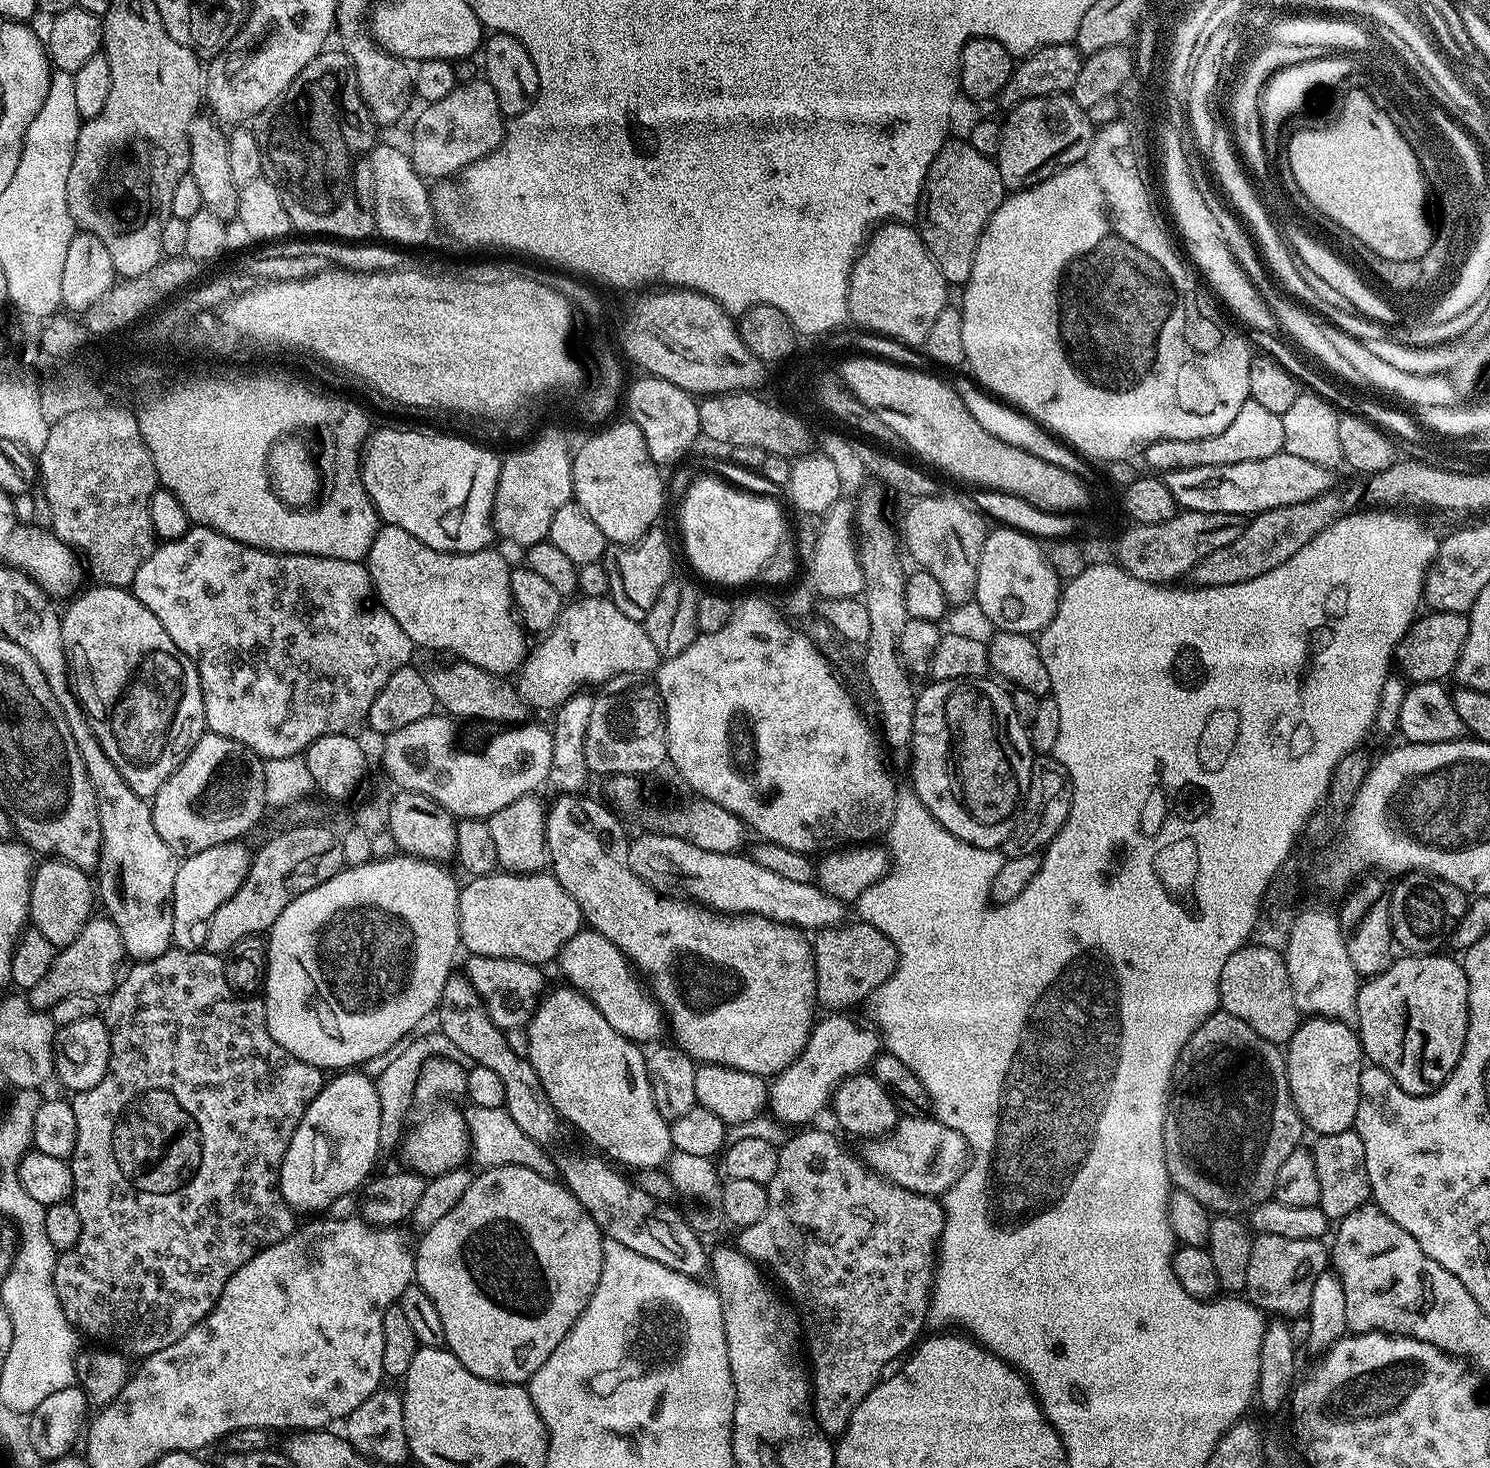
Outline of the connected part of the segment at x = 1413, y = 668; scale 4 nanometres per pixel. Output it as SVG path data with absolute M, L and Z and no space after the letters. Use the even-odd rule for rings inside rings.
M1437 612L1427 613L1415 621L1396 647L1395 663L1399 671L1412 684L1434 684L1444 682L1455 673L1456 663L1464 649L1466 634L1468 633L1468 617L1463 612Z

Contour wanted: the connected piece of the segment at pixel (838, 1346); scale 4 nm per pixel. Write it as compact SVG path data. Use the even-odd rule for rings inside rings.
M816 1127L797 1131L800 1132L797 1136L792 1136L784 1145L779 1145L777 1170L767 1183L766 1214L759 1222L754 1222L754 1226L746 1226L735 1233L734 1248L765 1273L772 1272L771 1279L773 1281L776 1279L788 1291L787 1299L790 1304L792 1299L791 1307L794 1312L796 1307L796 1312L800 1315L800 1324L804 1327L804 1344L808 1347L809 1358L812 1359L812 1372L810 1368L812 1415L816 1417L816 1424L825 1436L839 1438L846 1430L854 1410L858 1410L862 1398L866 1398L868 1391L880 1383L885 1375L884 1367L892 1363L895 1365L921 1339L920 1331L924 1328L924 1319L930 1316L932 1286L936 1278L938 1249L944 1233L945 1215L939 1199L906 1190L877 1172L875 1167L868 1165L867 1168L834 1133L823 1132Z

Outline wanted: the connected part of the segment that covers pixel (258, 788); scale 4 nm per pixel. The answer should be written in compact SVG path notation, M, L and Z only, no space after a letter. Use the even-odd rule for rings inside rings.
M205 731L178 770L151 797L158 838L180 858L244 838L266 811L263 766L264 760L242 742Z

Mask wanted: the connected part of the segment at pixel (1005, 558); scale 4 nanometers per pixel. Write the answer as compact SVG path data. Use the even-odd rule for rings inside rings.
M1005 526L993 527L985 538L978 562L978 582L974 604L975 607L980 607L981 614L993 624L993 629L1002 632L1039 634L1054 618L1060 605L1062 581L1049 564L1045 549L1040 549L1040 546L1042 546L1041 541L1035 536Z

